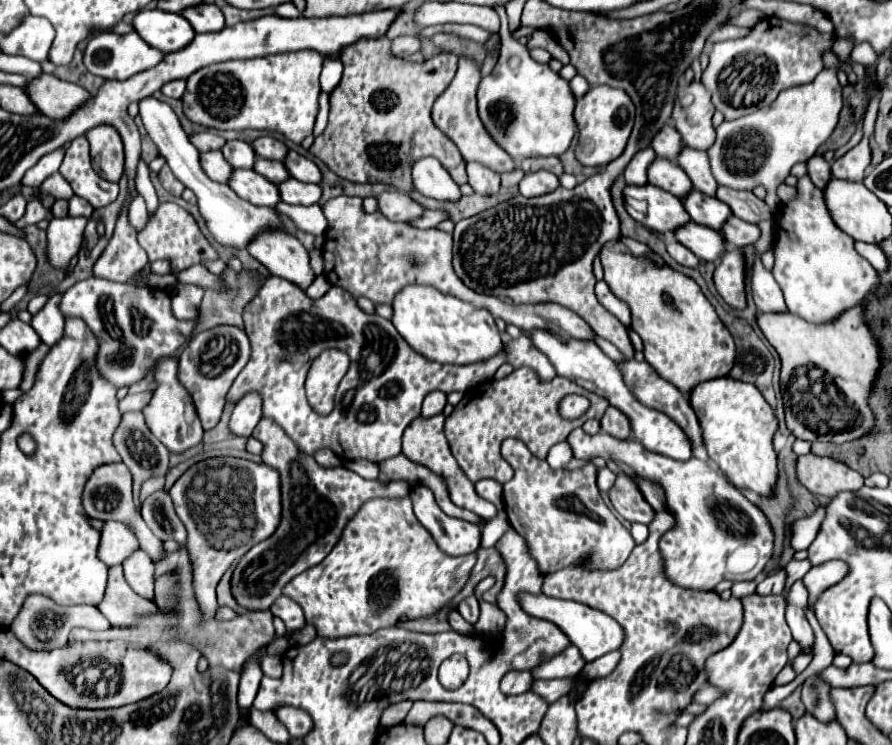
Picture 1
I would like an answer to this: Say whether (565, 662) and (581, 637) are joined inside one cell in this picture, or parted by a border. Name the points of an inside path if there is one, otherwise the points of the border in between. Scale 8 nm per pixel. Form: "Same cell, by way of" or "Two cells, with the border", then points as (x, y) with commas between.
Two cells, with the border (572, 645), (577, 646), (577, 648), (581, 651), (581, 656), (588, 663)

